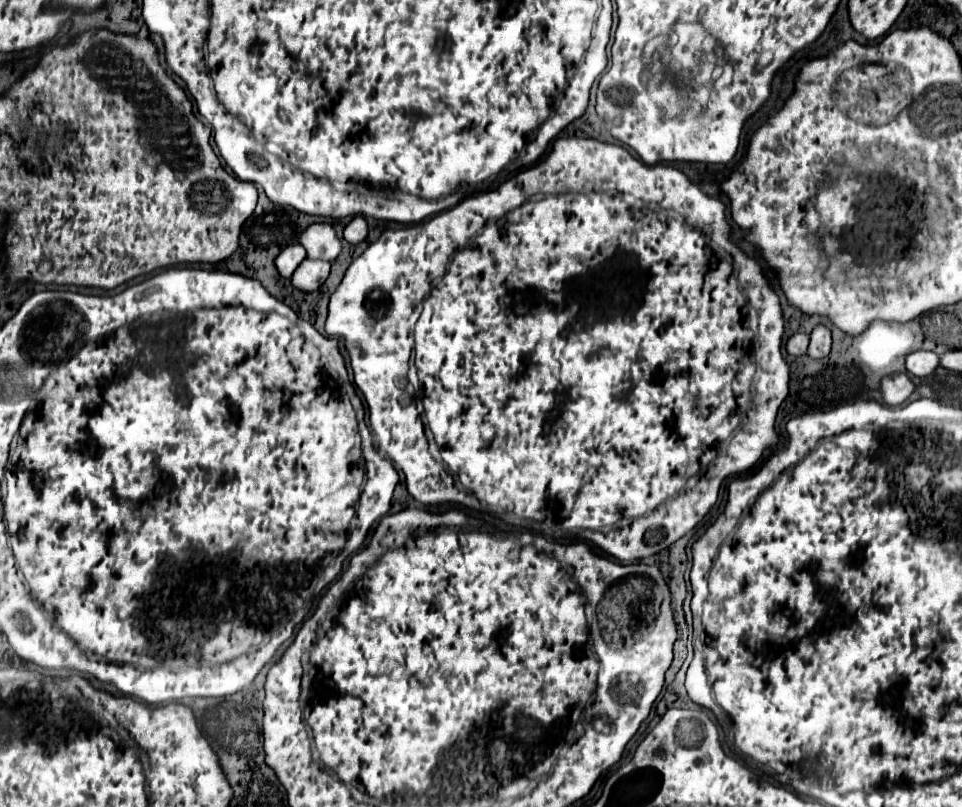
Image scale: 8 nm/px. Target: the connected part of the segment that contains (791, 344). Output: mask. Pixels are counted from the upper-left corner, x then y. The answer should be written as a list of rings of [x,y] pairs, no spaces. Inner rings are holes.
[[[794,334],[786,342],[786,352],[790,356],[802,356],[802,354],[806,354],[806,348],[808,348],[808,334]]]

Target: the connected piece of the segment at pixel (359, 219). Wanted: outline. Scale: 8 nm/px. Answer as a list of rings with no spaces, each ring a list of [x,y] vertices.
[[[355,216],[344,228],[344,240],[348,244],[358,244],[368,235],[368,224],[363,216]]]

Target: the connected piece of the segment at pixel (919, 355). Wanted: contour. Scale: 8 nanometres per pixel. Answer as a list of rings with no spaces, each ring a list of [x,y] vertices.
[[[928,350],[914,352],[906,358],[906,370],[914,376],[928,376],[940,366],[940,356]]]

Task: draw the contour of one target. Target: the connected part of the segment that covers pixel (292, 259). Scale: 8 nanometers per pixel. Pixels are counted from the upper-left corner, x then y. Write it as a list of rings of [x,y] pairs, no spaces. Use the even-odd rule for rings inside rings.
[[[292,244],[292,246],[284,248],[276,258],[276,268],[278,268],[280,276],[290,278],[304,258],[306,258],[306,250],[300,244]]]

